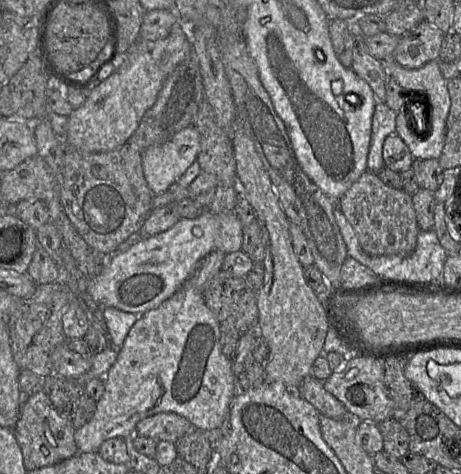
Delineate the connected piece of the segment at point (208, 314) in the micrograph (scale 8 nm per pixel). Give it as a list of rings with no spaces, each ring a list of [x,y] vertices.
[[[181,287],[156,308],[140,314],[119,349],[115,363],[104,376],[105,391],[97,402],[94,416],[75,430],[79,453],[98,452],[102,443],[111,438],[132,438],[139,421],[161,412],[177,413],[204,432],[220,428],[228,418],[236,395],[236,375],[231,358],[221,350],[220,335],[219,322],[206,305],[200,290]]]

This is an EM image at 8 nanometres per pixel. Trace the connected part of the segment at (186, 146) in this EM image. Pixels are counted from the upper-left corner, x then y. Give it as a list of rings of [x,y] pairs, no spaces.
[[[191,125],[162,144],[142,151],[144,177],[154,196],[176,183],[197,160],[201,147],[199,131]]]

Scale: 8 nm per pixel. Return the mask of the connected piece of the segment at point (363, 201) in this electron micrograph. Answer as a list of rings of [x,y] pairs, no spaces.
[[[365,171],[336,202],[367,254],[407,256],[414,251],[420,228],[412,196],[402,189],[391,188],[377,174]]]

